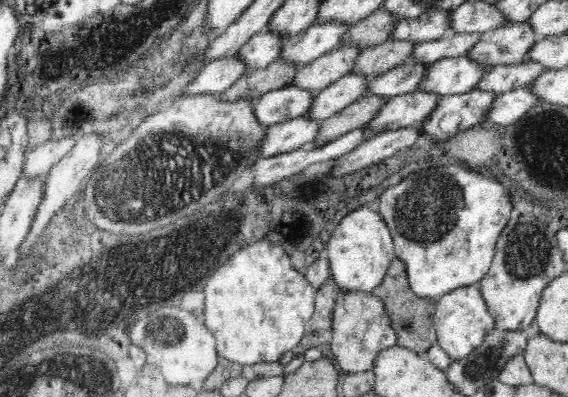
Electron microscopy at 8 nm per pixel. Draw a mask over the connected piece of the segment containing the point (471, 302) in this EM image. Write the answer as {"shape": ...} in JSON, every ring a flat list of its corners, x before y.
{"shape":[[474,284,451,290,435,300,436,344,444,348,452,361,468,356,477,346,484,344,486,337,494,328,494,317,488,312,482,292,476,286,478,285]]}

